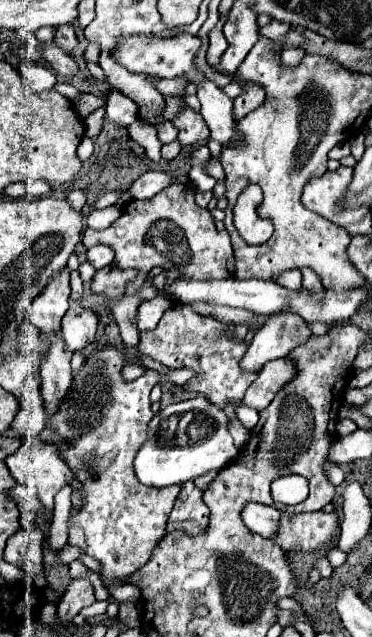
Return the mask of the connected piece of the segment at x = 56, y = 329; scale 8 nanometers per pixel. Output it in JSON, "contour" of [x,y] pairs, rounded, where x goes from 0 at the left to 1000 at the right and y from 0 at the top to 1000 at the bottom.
{"contour":[[[183,421],[156,427],[124,455],[81,480],[81,505],[118,524],[161,527],[161,505],[188,480],[188,433]]]}

